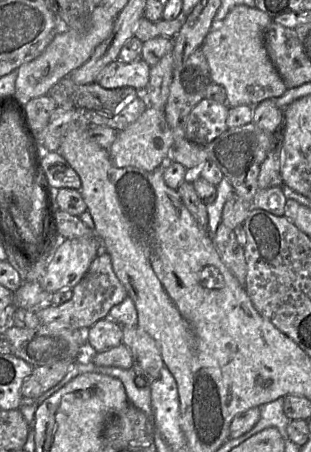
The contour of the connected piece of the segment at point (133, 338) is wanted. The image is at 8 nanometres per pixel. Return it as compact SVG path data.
M122 326L122 343L128 347L132 354L132 369L137 376L143 376L146 379L146 385L151 385L160 376L160 369L164 366L160 348L157 342L139 326Z

